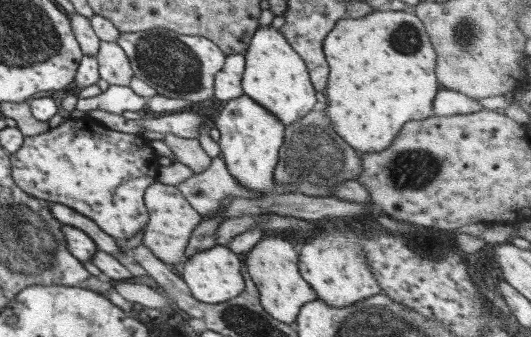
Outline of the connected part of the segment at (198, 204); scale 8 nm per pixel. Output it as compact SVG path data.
M220 156L211 159L209 165L201 171L201 173L189 176L189 178L179 182L175 187L189 202L193 211L197 211L203 219L207 216L215 216L217 211L222 209L219 203L221 203L221 199L225 199L225 197L257 198L265 196L254 194L252 191L245 189L241 184L238 184L235 177L227 171L226 163Z

